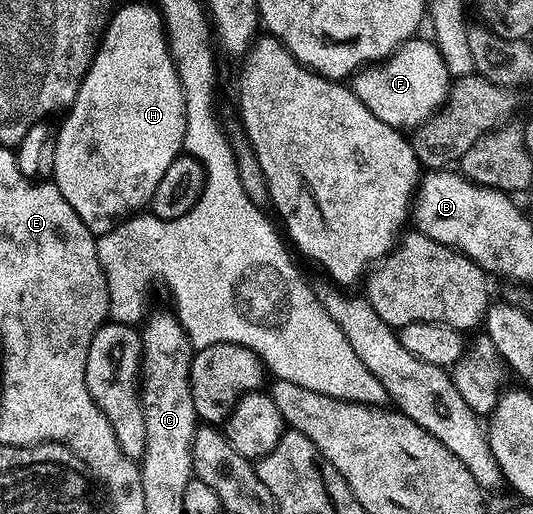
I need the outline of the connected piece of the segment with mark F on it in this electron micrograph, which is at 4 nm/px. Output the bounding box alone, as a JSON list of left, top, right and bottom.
[349,39,453,130]

